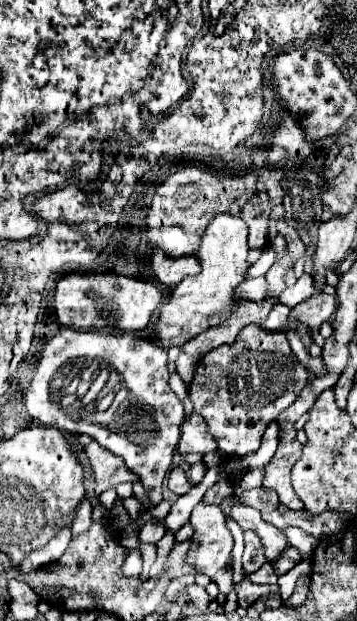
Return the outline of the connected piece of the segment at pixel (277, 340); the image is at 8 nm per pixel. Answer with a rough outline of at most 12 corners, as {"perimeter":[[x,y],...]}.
{"perimeter":[[247,326],[199,360],[191,402],[245,456],[307,370],[283,332]]}

